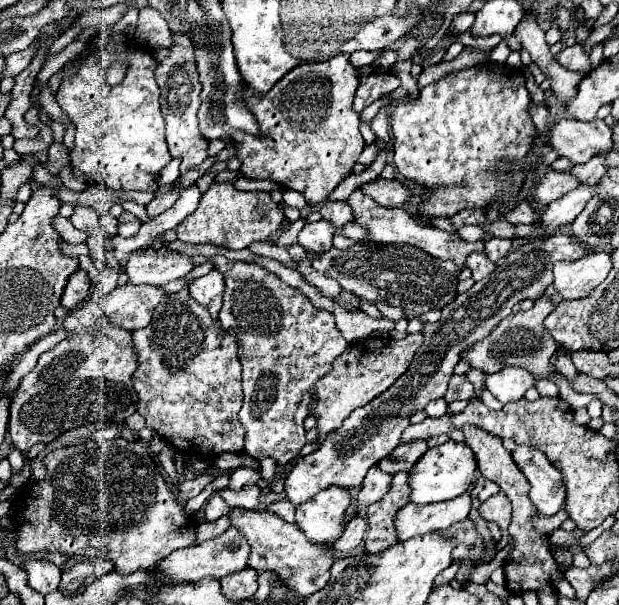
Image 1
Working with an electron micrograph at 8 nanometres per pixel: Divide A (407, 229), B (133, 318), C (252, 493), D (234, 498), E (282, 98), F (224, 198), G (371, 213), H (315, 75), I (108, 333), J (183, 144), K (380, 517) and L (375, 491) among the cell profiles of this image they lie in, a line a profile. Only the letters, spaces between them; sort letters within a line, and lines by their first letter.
A G
B
C D
E H
F
I
J
K
L

